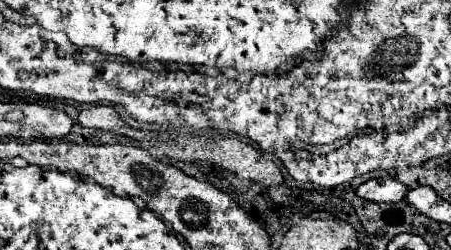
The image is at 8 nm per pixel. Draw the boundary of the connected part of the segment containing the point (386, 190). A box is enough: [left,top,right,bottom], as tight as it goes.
[355,178,407,202]

